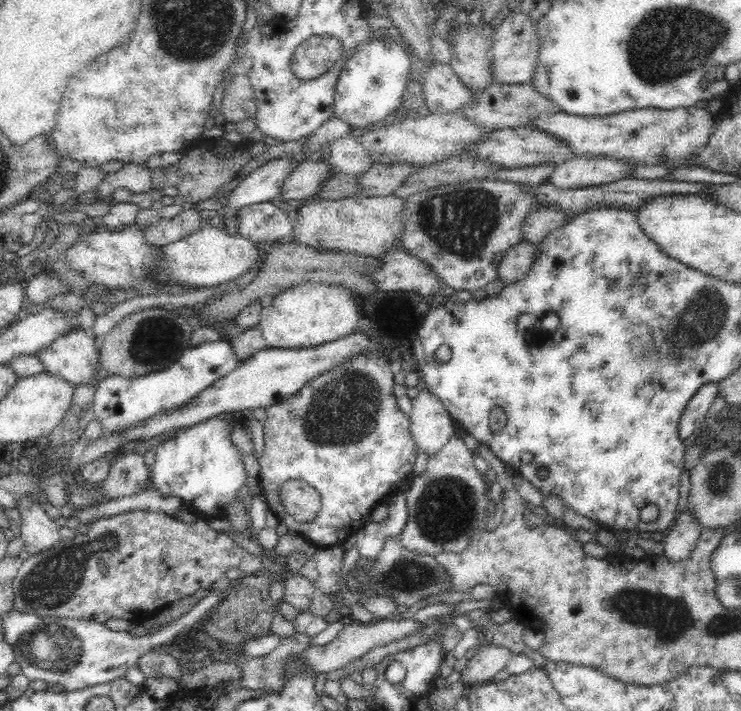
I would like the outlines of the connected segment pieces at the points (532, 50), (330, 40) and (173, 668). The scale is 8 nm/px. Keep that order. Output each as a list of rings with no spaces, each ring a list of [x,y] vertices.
[[[514,10],[493,34],[493,45],[490,47],[492,72],[498,84],[513,85],[532,83],[539,61],[540,37],[537,35],[537,23],[526,13]]]
[[[330,35],[307,38],[293,52],[289,67],[300,81],[318,78],[336,64],[342,54],[340,41]]]
[[[161,649],[151,650],[144,654],[137,661],[137,666],[147,678],[172,679],[177,685],[183,675],[183,671],[176,660]]]

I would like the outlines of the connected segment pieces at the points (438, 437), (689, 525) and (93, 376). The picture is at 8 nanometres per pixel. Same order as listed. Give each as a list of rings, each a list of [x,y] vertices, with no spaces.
[[[426,389],[419,392],[411,404],[410,436],[416,445],[417,454],[422,453],[430,458],[448,444],[458,426],[436,396]]]
[[[688,510],[675,517],[672,526],[664,533],[661,544],[662,555],[672,561],[680,562],[690,556],[696,548],[701,530],[703,528],[692,519]]]
[[[82,328],[76,329],[63,337],[58,337],[50,346],[40,349],[36,355],[51,375],[60,375],[74,386],[81,384],[94,386],[93,381],[100,380],[97,379],[100,374],[100,348],[96,347],[95,340],[90,332]]]

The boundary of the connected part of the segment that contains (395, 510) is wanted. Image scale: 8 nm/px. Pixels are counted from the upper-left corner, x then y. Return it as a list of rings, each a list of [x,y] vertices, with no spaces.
[[[398,493],[389,498],[388,514],[382,522],[365,521],[364,527],[355,535],[355,547],[361,558],[376,559],[386,540],[398,537],[407,520],[405,493]]]

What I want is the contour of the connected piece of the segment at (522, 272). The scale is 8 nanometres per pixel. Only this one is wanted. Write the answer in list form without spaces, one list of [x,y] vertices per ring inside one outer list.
[[[527,241],[508,250],[498,264],[499,280],[504,285],[511,285],[522,280],[531,270],[538,253],[537,247]]]

